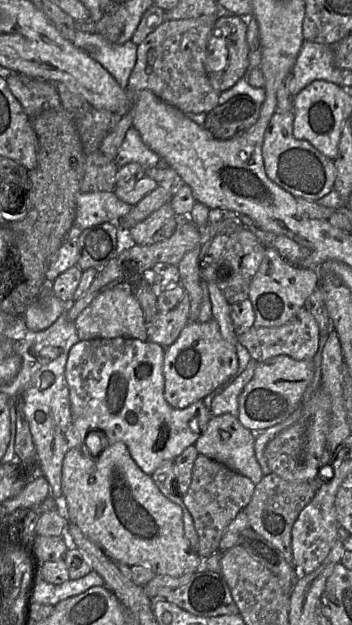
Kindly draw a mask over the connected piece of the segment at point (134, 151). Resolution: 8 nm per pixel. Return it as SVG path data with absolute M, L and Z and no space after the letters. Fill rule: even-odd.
M131 127L125 134L123 142L114 158L120 168L125 164L137 162L144 167L155 167L160 157L144 144L139 132Z

